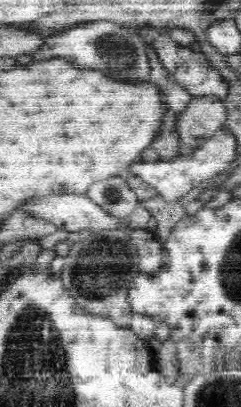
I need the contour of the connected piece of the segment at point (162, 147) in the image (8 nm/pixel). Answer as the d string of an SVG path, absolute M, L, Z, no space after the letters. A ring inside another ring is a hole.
M165 112L163 122L159 126L159 134L149 145L149 149L143 150L140 160L164 161L181 157L179 154L180 135L177 128L178 116L173 112Z

